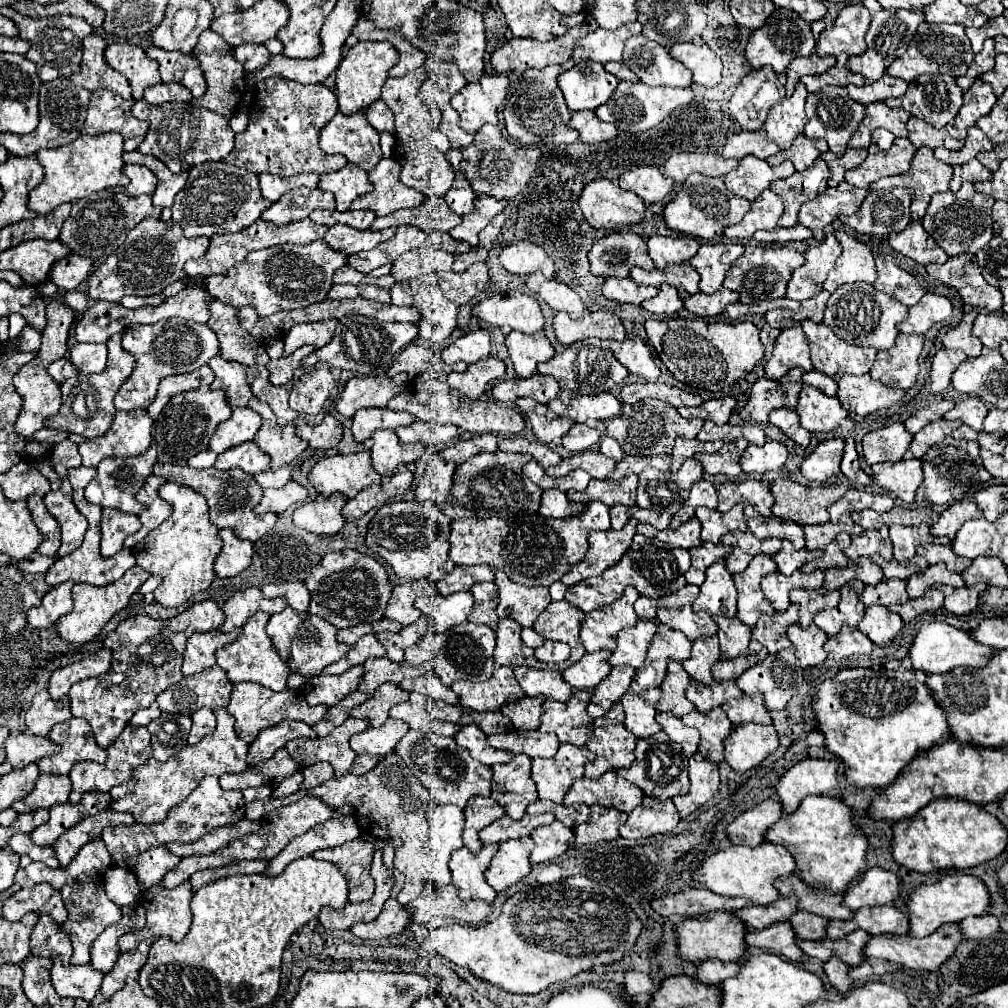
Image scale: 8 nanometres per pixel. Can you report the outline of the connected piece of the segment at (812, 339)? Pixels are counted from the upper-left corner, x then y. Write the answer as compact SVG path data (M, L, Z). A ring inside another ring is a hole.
M804 320L802 328L808 338L812 364L832 380L840 380L844 374L866 374L876 358L874 348L850 346L840 340L828 326Z

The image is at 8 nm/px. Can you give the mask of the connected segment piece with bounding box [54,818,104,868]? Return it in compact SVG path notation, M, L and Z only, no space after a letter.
M86 818L84 822L76 824L74 828L70 828L66 834L62 834L62 838L58 838L54 842L54 850L56 850L56 856L60 860L60 866L66 868L72 858L76 856L76 852L90 840L94 840L96 836L100 836L104 828L104 822L98 822L94 818Z

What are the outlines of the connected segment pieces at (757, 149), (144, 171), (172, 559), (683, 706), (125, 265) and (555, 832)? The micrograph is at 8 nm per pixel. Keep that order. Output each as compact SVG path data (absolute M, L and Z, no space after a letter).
M764 130L758 132L740 132L732 136L726 146L722 148L722 158L744 158L746 154L752 154L760 160L766 160L772 154L778 154L780 148L766 138Z
M126 164L124 174L130 178L130 184L120 188L120 192L128 194L128 196L142 196L142 194L152 194L156 190L154 172L150 172L146 166Z
M166 482L160 486L160 496L172 504L172 516L154 528L138 546L132 548L138 566L150 574L160 574L162 584L154 590L156 602L166 608L180 608L188 604L194 596L208 590L216 572L214 560L222 552L222 540L218 538L218 528L208 520L206 498L192 488Z
M670 662L668 664L668 674L666 674L666 680L662 682L660 690L662 690L662 698L658 702L658 710L660 712L670 712L678 718L682 718L684 714L692 712L694 710L694 704L686 700L684 692L686 692L686 686L690 684L690 676L686 674L686 670L682 668L680 662Z
M142 220L126 238L126 242L114 250L98 268L96 272L88 278L88 298L94 300L110 300L110 302L118 302L122 296L132 294L132 296L152 296L158 294L162 288L166 288L168 284L176 282L176 280L184 280L186 272L184 272L184 264L190 258L202 258L206 254L210 246L208 238L186 238L182 234L182 228L178 224L164 222L164 220Z
M554 820L550 826L540 826L540 828L532 830L530 838L536 844L530 854L530 862L534 866L538 866L538 864L544 864L544 862L550 862L550 860L562 856L568 848L568 842L574 838L574 834L562 822Z

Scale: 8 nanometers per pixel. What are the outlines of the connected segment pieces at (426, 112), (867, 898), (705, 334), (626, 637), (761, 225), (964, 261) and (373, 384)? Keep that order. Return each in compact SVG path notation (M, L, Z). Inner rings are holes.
M422 70L410 72L402 78L388 78L382 86L380 100L384 100L388 104L388 108L394 112L394 120L396 120L394 158L402 166L402 174L400 174L402 184L416 188L426 196L444 196L454 182L454 170L452 170L452 164L448 162L446 154L440 152L432 144L432 132L438 130L442 114L436 106L422 102L420 88L422 88L424 78L426 78L426 74Z
M882 868L864 872L856 886L848 886L842 904L858 910L864 906L884 906L900 898L900 878Z
M672 318L672 320L648 320L646 334L650 344L656 348L664 366L672 376L696 390L706 390L706 396L722 398L726 394L736 396L740 404L746 402L748 390L744 390L742 380L756 368L764 356L764 346L758 338L760 330L752 322L714 322L704 318Z
M638 620L636 626L620 630L616 638L618 646L608 658L610 666L618 666L618 664L628 664L632 668L642 666L646 658L646 650L650 648L650 640L656 634L656 630L658 624L652 620Z
M764 190L754 202L750 212L744 216L744 220L740 224L728 226L724 230L724 236L728 240L748 240L754 236L756 230L774 230L778 224L778 218L782 216L784 206L782 200L772 192L772 190Z
M960 254L944 264L930 264L926 272L932 280L956 288L966 304L988 312L1002 310L1002 292L982 278L974 254Z
M396 374L394 378L352 378L346 382L336 410L352 418L360 408L386 408L390 398L398 396L408 384L408 374Z

